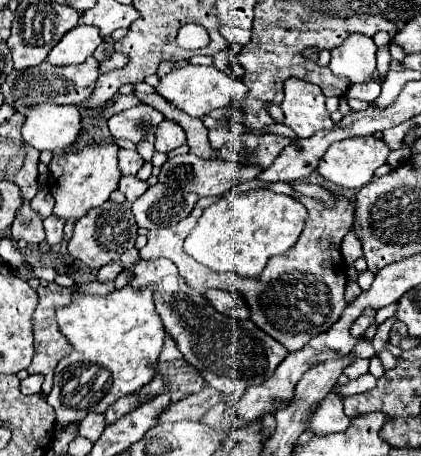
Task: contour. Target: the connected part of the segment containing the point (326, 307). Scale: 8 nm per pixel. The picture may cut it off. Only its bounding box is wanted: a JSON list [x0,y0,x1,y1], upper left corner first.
[140,195,354,351]

